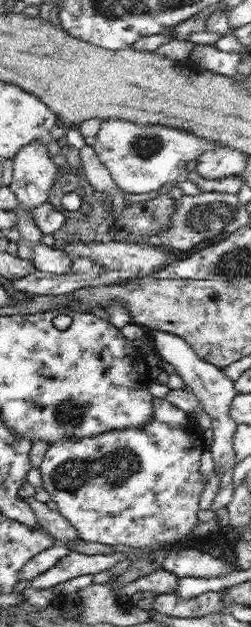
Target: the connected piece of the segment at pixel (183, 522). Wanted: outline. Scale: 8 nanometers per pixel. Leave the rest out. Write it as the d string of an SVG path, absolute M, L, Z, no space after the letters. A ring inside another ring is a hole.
M152 414L142 425L130 425L124 429L114 429L105 433L100 433L94 437L66 437L52 444L46 452L44 461L40 465L41 475L43 477L42 487L50 496L50 500L58 506L58 512L65 517L77 530L80 539L86 543L102 543L104 545L126 545L126 547L136 547L144 550L147 548L167 549L179 546L178 541L184 541L193 536L194 529L201 523L198 519L199 506L201 498L206 489L206 476L200 471L202 467L202 457L206 452L206 443L204 443L204 431L185 424L182 427L173 427L166 421L160 421L156 415Z

